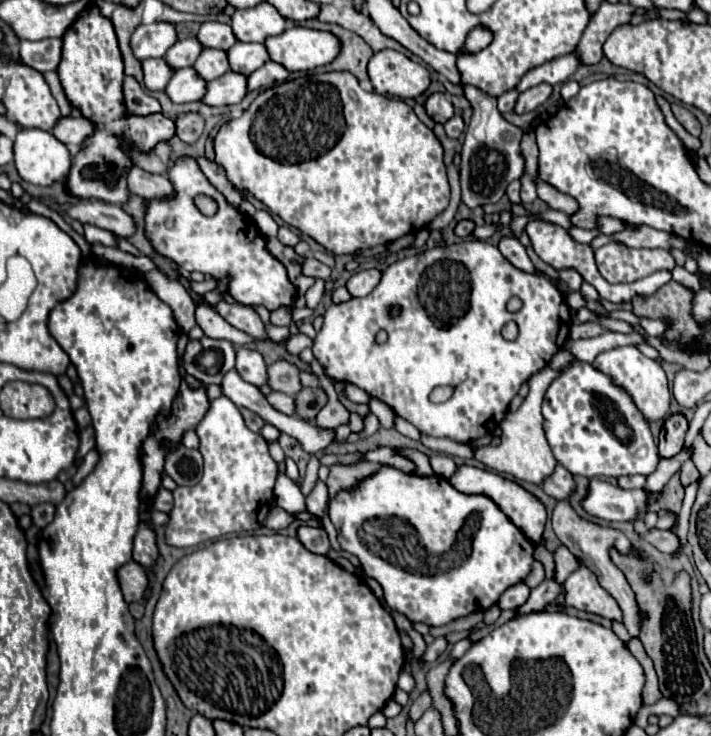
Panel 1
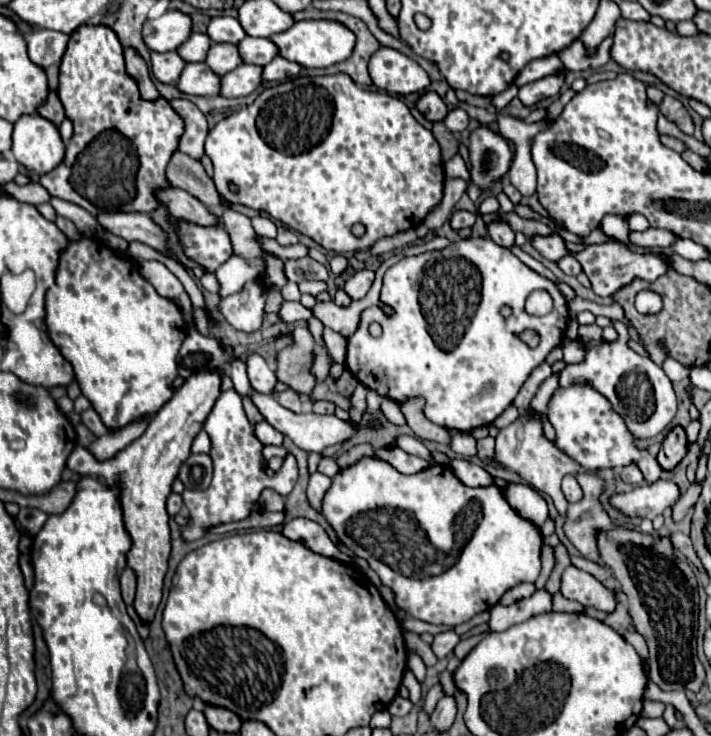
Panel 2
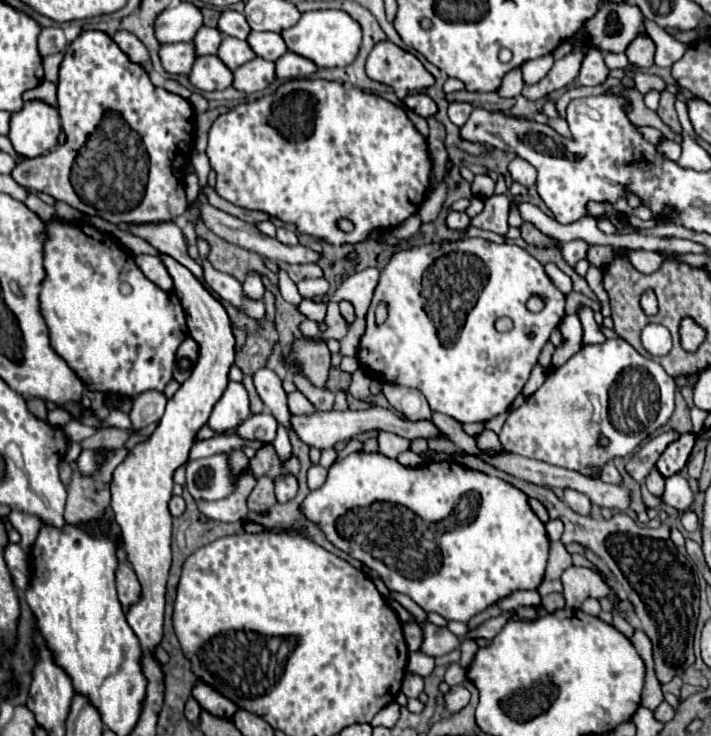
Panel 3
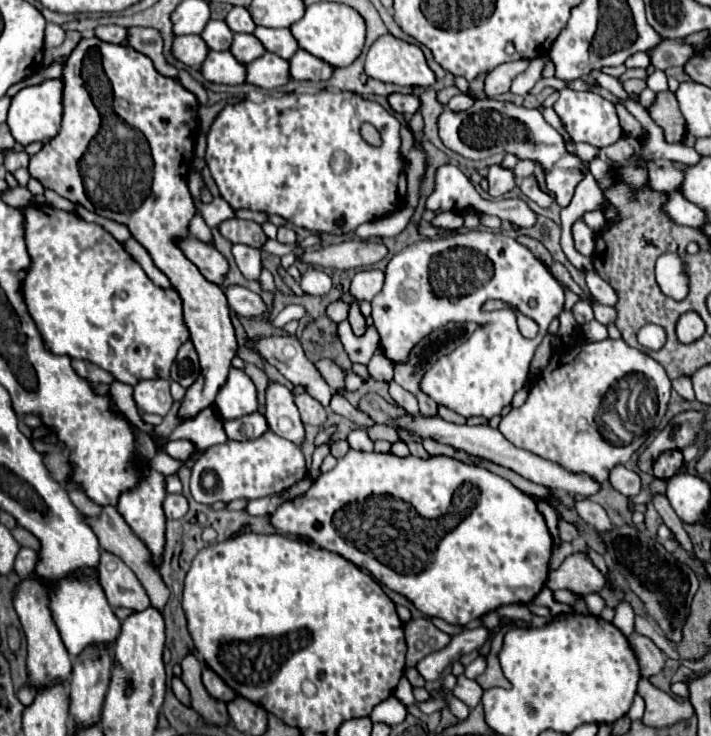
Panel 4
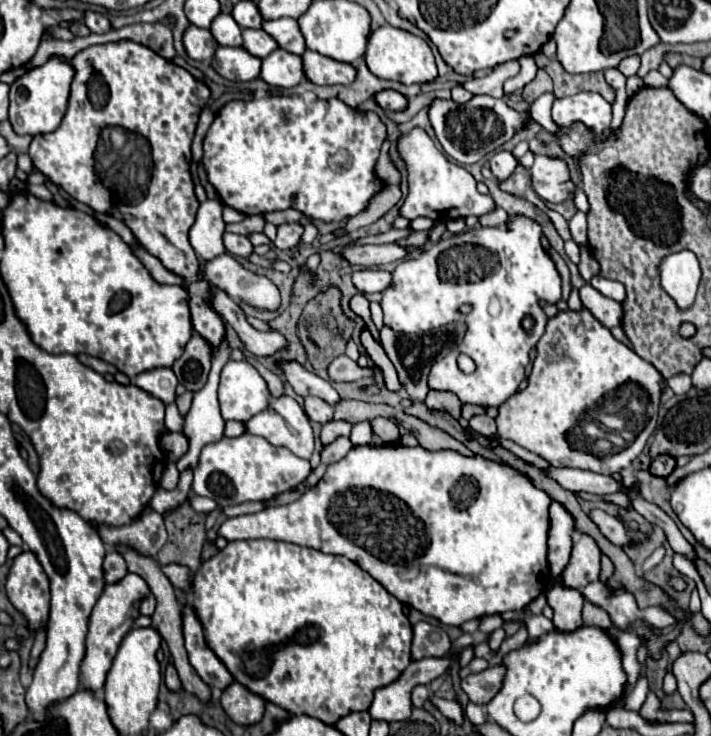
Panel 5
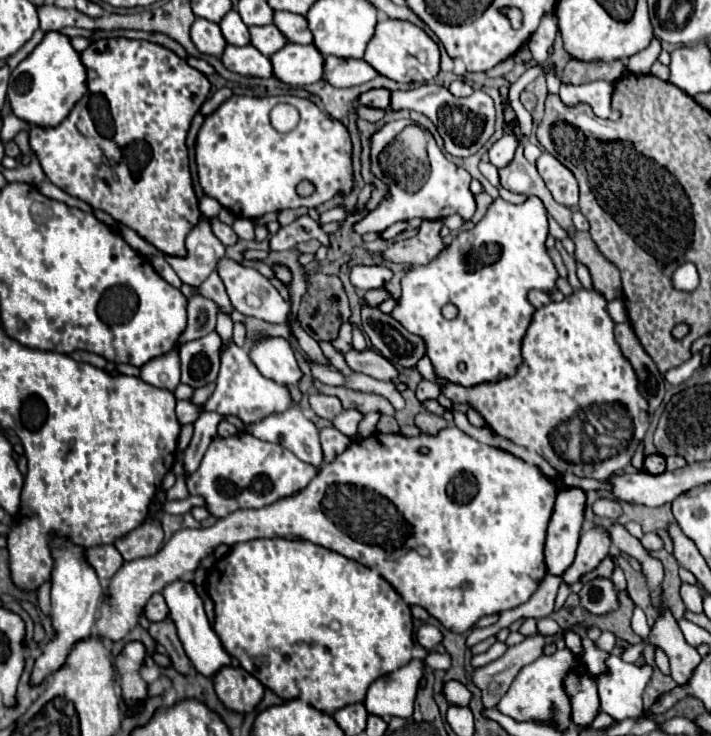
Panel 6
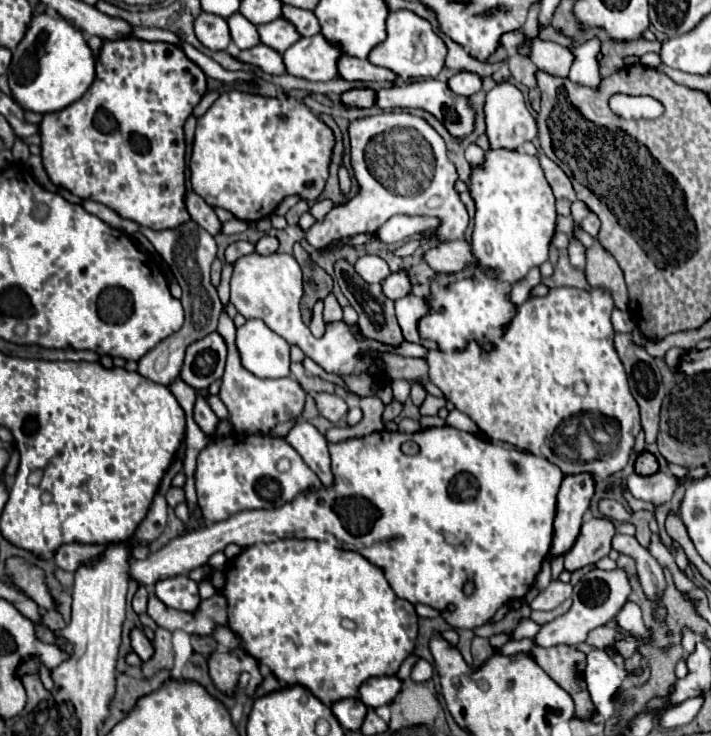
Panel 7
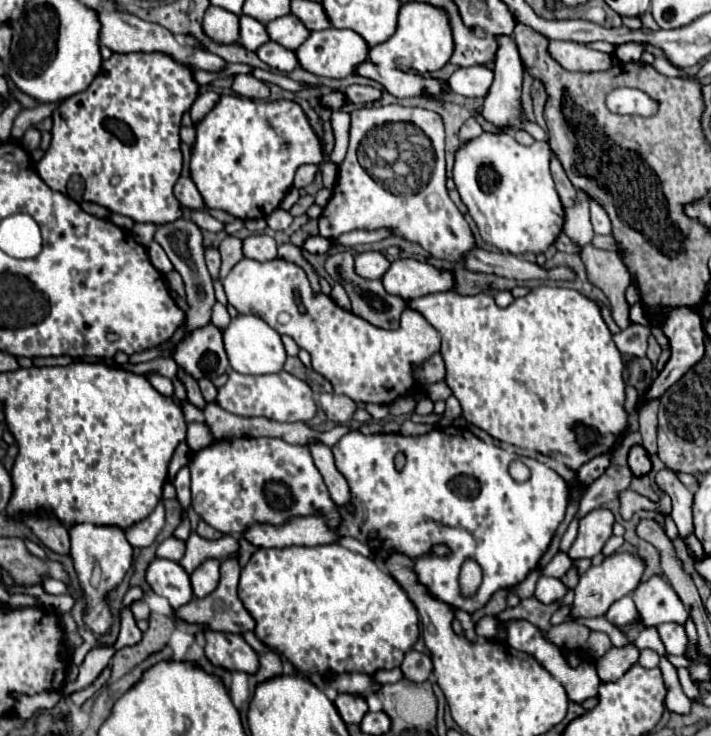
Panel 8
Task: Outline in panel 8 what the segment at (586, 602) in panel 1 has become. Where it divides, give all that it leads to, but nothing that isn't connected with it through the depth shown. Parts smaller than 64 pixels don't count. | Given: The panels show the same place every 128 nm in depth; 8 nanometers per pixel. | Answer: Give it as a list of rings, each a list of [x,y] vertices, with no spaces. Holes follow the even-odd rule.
[[[598,508],[590,512],[586,518],[582,518],[578,538],[568,550],[570,560],[594,558],[596,554],[600,554],[604,544],[612,536],[612,526],[614,526],[614,514],[606,508]]]

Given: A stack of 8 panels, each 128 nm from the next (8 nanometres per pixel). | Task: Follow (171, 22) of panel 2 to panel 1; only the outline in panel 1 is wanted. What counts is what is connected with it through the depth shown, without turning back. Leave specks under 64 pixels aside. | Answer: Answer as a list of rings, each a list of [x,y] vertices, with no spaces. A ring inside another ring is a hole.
[[[154,22],[154,24],[140,24],[132,38],[130,38],[130,48],[134,52],[136,60],[146,60],[146,58],[162,58],[166,50],[176,42],[176,30],[168,22]]]

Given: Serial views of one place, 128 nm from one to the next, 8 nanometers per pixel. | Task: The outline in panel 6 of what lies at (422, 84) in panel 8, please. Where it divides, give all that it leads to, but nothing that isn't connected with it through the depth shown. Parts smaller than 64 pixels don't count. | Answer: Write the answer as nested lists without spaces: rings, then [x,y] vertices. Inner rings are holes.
[[[324,58],[324,80],[336,88],[350,88],[368,82],[378,76],[378,72],[366,60],[350,60],[350,58]]]

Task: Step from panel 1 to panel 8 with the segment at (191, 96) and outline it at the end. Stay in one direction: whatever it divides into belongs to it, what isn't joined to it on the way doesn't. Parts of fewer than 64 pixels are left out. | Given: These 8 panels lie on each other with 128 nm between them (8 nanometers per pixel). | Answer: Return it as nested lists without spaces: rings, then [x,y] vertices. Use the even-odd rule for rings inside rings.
[[[266,42],[256,50],[258,58],[268,64],[270,68],[276,68],[280,72],[292,72],[298,66],[298,60],[294,58],[292,50],[286,50],[284,46],[278,46],[276,42]]]

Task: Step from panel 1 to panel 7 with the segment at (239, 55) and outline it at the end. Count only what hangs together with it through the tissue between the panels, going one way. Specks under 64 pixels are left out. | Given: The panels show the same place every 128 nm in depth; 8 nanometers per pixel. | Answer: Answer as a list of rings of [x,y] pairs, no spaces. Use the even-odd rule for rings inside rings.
[[[282,6],[282,18],[286,18],[300,36],[314,36],[318,34],[318,20],[310,10],[298,10],[294,6]]]

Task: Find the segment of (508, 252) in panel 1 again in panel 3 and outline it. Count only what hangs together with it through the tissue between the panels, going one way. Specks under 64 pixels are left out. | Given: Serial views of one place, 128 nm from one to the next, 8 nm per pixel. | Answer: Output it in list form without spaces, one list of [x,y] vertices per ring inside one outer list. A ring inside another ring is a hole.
[[[490,196],[484,200],[484,210],[476,218],[472,218],[472,226],[482,230],[492,230],[496,234],[506,236],[508,232],[508,208],[510,200],[506,196]]]

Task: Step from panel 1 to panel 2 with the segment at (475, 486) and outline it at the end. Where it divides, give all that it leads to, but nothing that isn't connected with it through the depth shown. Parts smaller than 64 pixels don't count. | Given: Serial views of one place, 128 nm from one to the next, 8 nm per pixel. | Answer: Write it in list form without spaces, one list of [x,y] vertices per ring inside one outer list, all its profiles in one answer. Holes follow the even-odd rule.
[[[456,458],[456,460],[450,462],[450,468],[456,474],[456,478],[462,484],[470,486],[470,488],[474,488],[474,486],[494,486],[496,484],[494,478],[476,462],[468,462],[464,458]],[[508,482],[502,488],[502,496],[510,504],[514,512],[518,512],[524,520],[530,520],[534,526],[542,526],[548,520],[548,506],[546,500],[530,486]]]

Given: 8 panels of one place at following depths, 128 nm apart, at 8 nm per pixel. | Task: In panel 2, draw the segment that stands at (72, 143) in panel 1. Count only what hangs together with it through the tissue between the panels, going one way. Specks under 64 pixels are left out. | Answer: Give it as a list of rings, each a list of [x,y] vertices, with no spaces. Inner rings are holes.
[[[50,92],[48,94],[48,100],[46,100],[46,106],[42,106],[42,110],[38,110],[38,114],[42,116],[42,118],[46,118],[46,120],[50,120],[56,128],[60,126],[60,122],[64,120],[64,106],[62,106],[62,102],[56,98],[56,94],[54,92]]]

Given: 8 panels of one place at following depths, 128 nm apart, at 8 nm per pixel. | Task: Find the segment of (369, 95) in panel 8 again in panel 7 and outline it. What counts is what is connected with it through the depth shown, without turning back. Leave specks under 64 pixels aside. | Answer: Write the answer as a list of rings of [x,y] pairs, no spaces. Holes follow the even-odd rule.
[[[422,80],[422,82],[412,82],[408,86],[394,86],[394,88],[388,88],[388,90],[378,90],[376,106],[380,106],[382,110],[422,108],[422,110],[430,112],[434,118],[438,118],[438,122],[442,122],[446,126],[446,130],[452,134],[452,138],[456,142],[466,138],[468,134],[472,134],[474,124],[476,124],[476,110],[472,108],[470,100],[466,96],[454,94],[448,88],[448,84],[444,84],[440,80]]]

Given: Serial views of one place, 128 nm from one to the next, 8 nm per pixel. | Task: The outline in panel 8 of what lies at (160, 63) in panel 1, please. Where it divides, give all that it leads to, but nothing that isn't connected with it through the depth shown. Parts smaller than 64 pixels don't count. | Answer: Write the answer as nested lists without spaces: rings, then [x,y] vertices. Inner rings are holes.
[[[210,6],[202,18],[204,34],[216,44],[236,44],[238,42],[238,16],[226,10],[218,10],[218,6]]]

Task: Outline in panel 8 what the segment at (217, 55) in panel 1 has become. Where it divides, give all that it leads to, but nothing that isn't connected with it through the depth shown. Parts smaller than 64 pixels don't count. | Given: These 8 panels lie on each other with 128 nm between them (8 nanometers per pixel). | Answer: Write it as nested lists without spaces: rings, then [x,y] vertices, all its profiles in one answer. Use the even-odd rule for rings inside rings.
[[[292,14],[268,22],[266,32],[272,42],[278,42],[288,50],[296,50],[306,40],[306,34],[310,34],[310,30],[306,30],[306,26],[302,26],[302,22],[298,22]]]

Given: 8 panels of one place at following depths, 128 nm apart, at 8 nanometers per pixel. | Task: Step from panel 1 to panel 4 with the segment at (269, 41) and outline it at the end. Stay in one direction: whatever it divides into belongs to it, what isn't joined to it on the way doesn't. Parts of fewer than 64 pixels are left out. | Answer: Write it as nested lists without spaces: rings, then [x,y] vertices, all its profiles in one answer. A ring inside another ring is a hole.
[[[318,2],[306,8],[304,16],[290,26],[290,32],[302,50],[310,52],[312,56],[324,60],[334,68],[342,68],[342,66],[350,66],[360,56],[364,46],[366,24],[364,18],[346,4]]]

